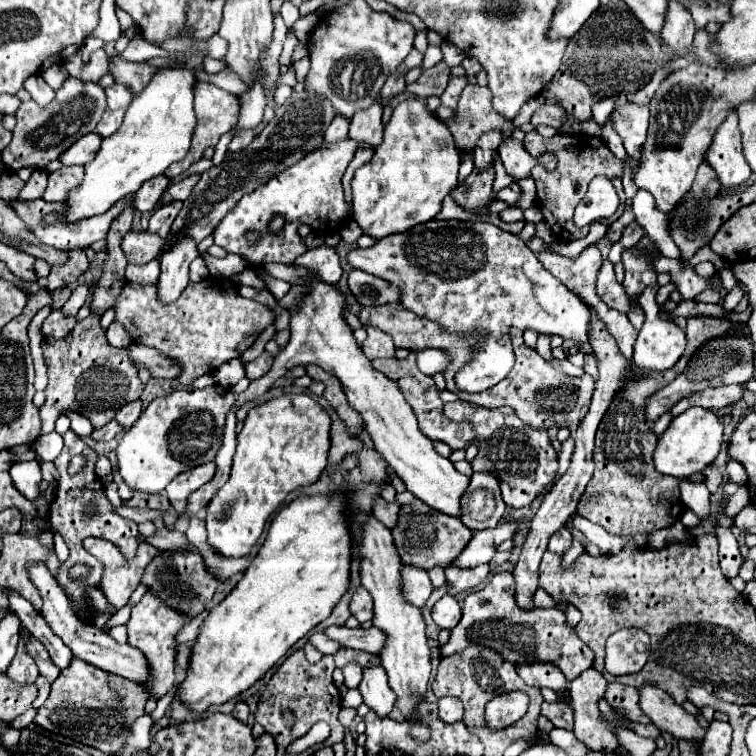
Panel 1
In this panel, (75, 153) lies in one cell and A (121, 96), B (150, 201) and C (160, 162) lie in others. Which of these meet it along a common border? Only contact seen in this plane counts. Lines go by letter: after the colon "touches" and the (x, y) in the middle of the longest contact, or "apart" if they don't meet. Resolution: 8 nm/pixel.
A: touches (97, 135)
B: apart
C: touches (95, 154)

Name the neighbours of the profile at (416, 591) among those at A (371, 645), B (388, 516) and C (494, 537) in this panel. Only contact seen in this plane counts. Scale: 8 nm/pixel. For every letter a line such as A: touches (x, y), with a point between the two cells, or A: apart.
A: apart
B: apart
C: apart

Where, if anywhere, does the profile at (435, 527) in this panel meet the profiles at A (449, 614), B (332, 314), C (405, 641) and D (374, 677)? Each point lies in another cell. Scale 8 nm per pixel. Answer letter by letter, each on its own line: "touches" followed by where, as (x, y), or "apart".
A: apart
B: touches (436, 509)
C: touches (395, 548)
D: apart

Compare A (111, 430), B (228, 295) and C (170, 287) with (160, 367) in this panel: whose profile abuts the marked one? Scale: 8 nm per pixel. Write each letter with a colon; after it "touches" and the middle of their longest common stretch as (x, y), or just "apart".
A: apart
B: touches (163, 353)
C: apart

